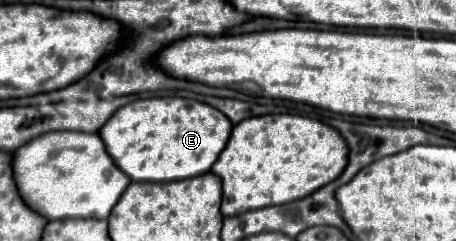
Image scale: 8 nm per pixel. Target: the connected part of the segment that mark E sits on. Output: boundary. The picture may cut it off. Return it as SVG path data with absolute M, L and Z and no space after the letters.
M153 97L137 99L115 111L99 135L115 165L131 181L179 181L211 169L231 127L231 121L211 105L181 97Z

